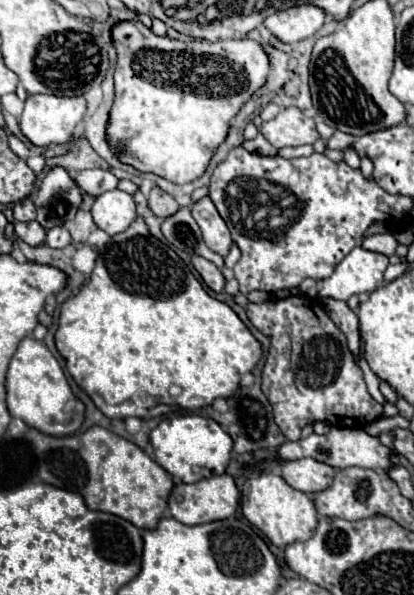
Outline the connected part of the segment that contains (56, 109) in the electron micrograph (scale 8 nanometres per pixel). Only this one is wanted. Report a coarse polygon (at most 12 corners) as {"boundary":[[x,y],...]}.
{"boundary":[[36,94],[20,116],[36,146],[66,144],[86,114],[84,96]]}

